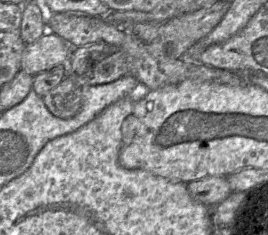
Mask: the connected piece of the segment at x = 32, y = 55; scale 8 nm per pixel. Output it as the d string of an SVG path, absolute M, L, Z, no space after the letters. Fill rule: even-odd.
M46 31L35 42L26 44L21 60L22 70L35 76L68 63L72 51L67 42L58 35Z

